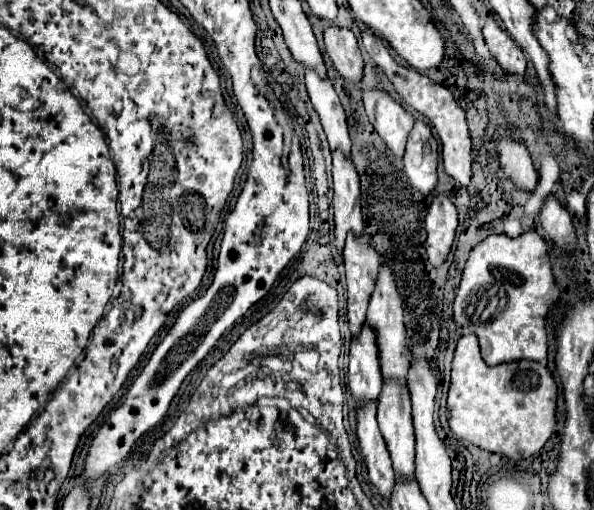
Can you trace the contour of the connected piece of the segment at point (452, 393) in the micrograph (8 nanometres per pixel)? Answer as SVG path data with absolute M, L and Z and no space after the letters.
M465 334L457 342L451 370L451 386L447 396L447 418L457 438L469 440L471 444L483 450L499 452L511 460L523 460L539 452L545 446L545 442L553 436L557 424L555 408L557 408L557 384L551 372L543 364L531 360L517 360L487 368L487 364L479 354L479 342L475 334Z

